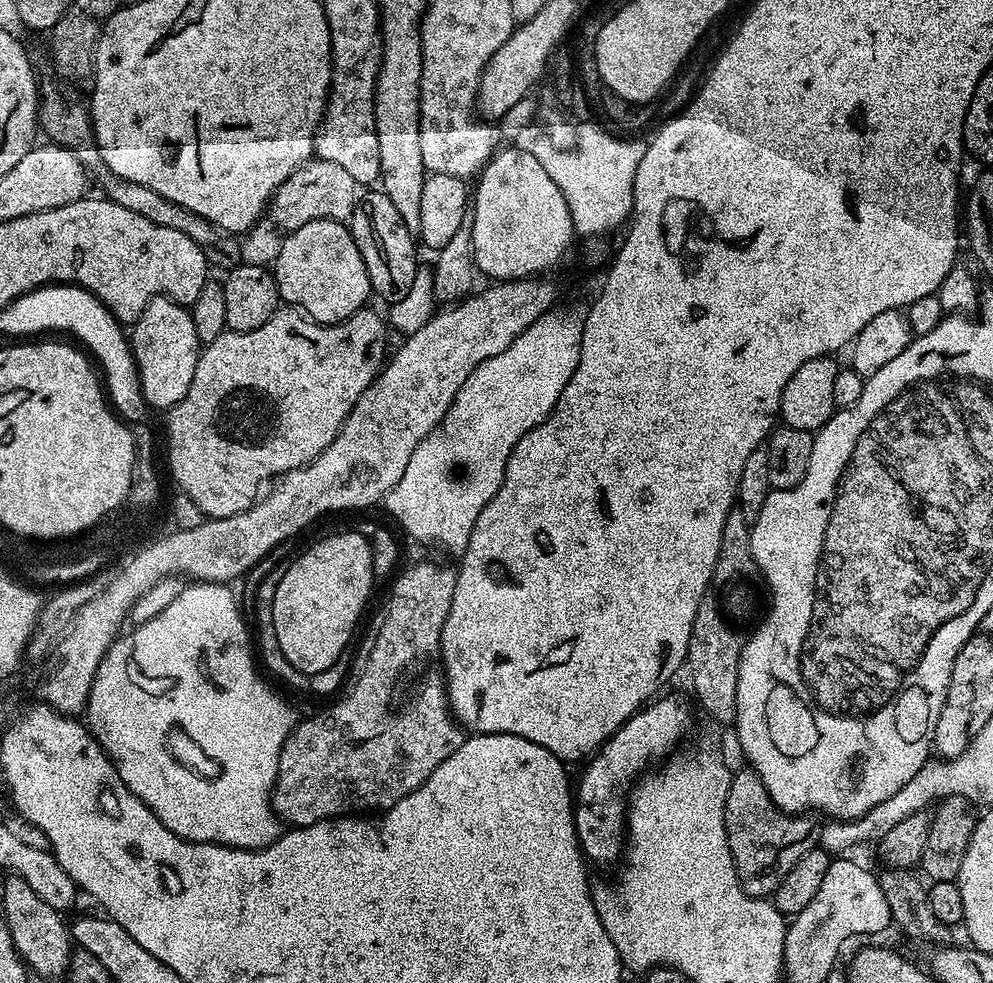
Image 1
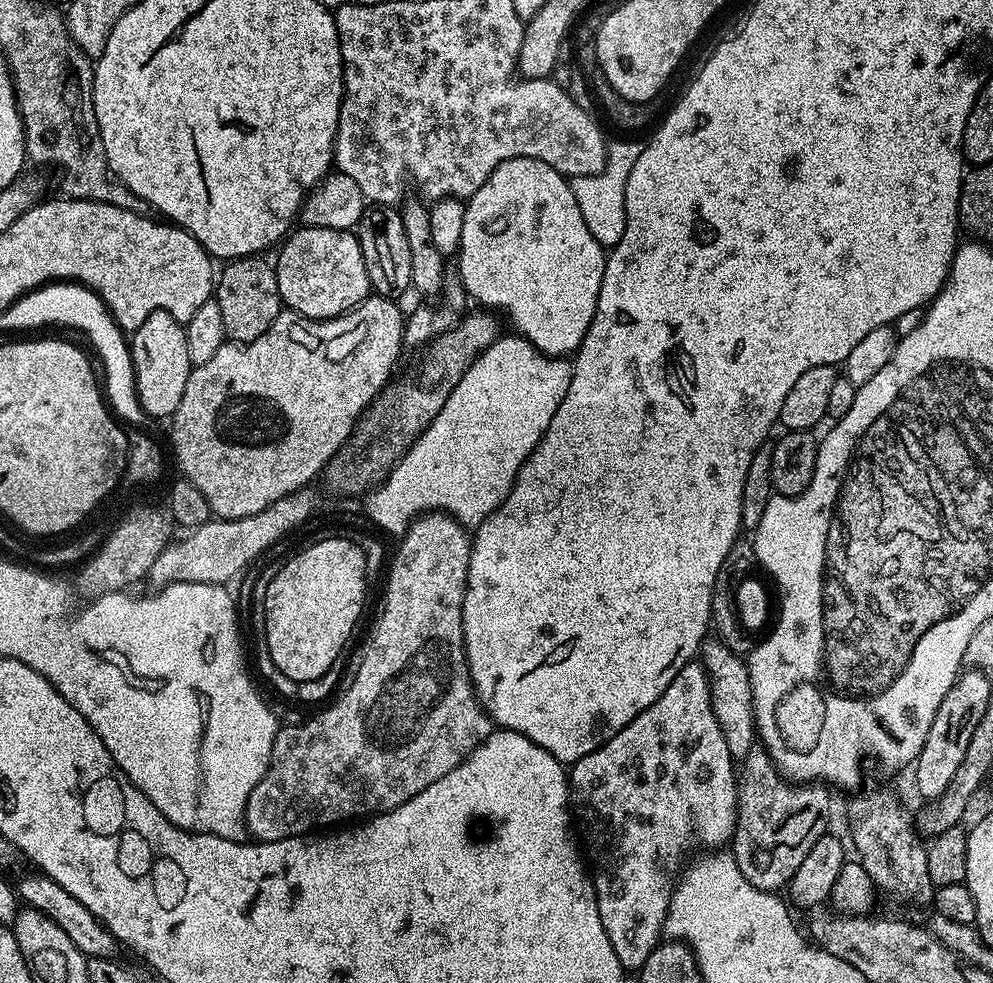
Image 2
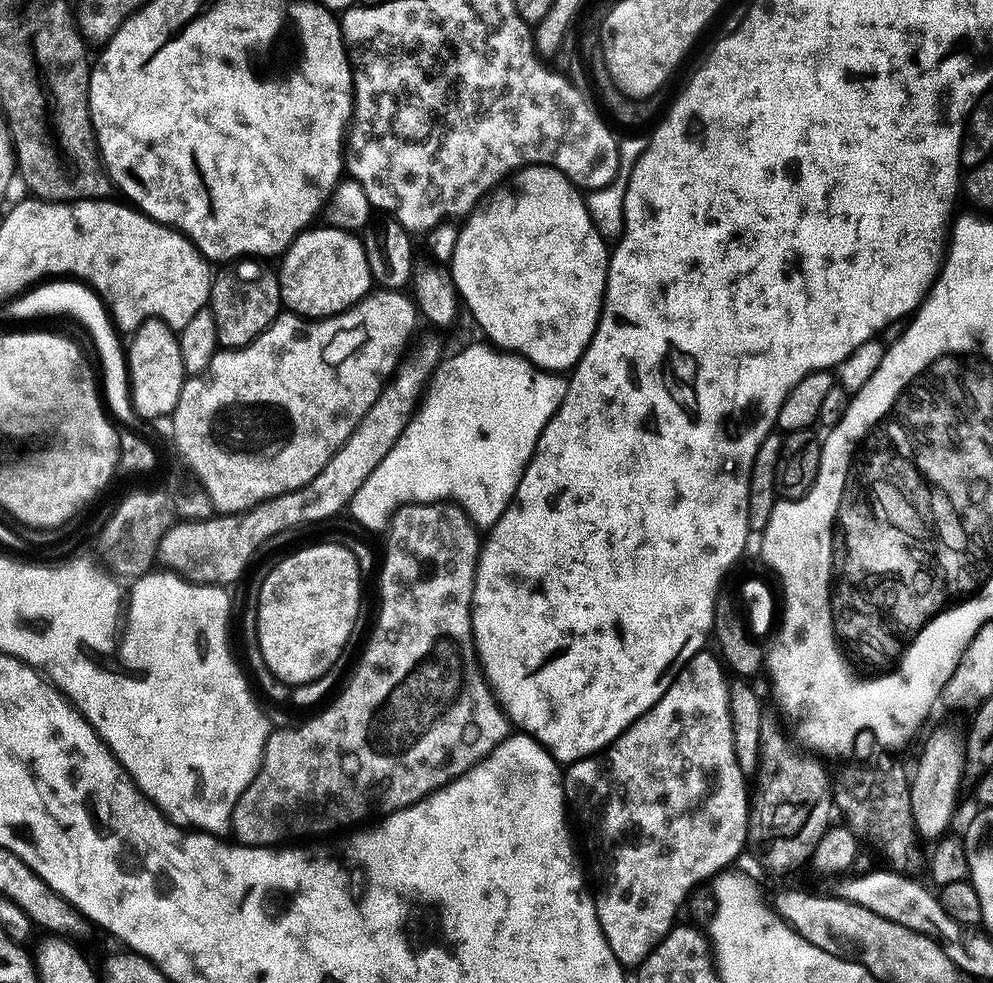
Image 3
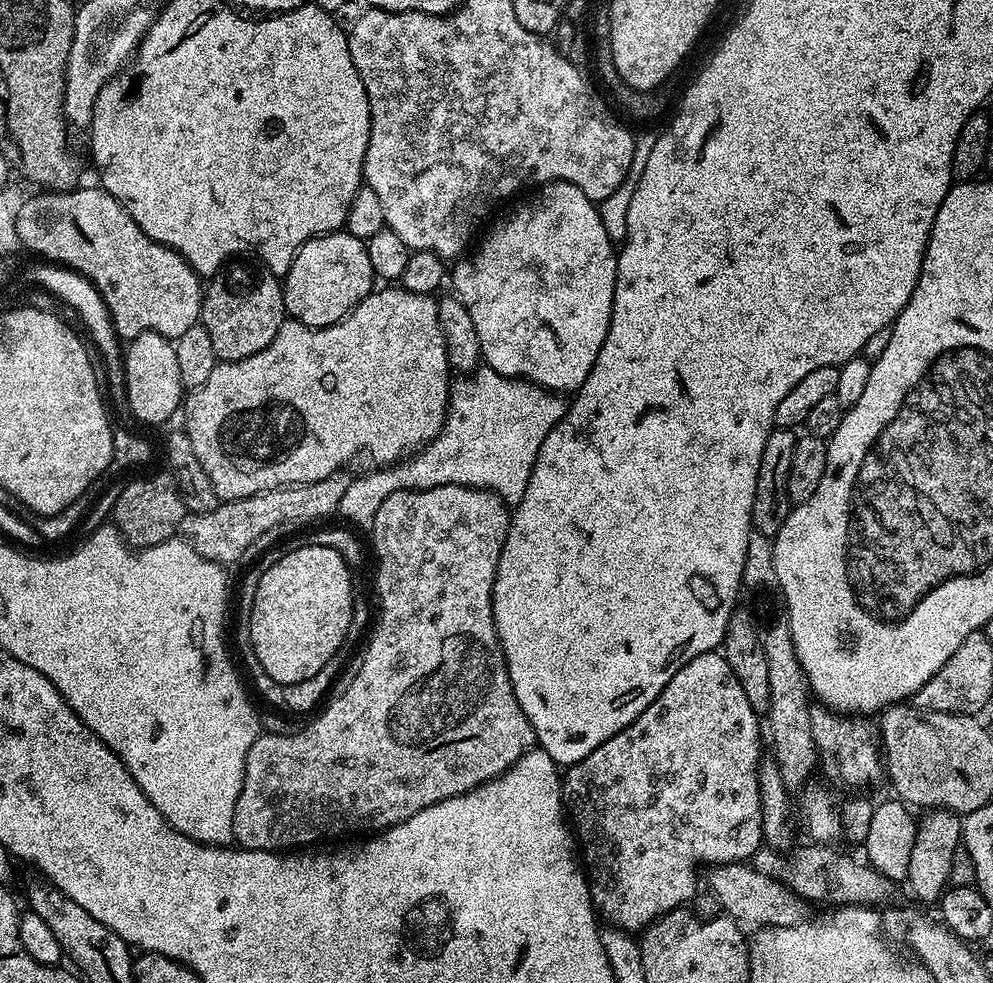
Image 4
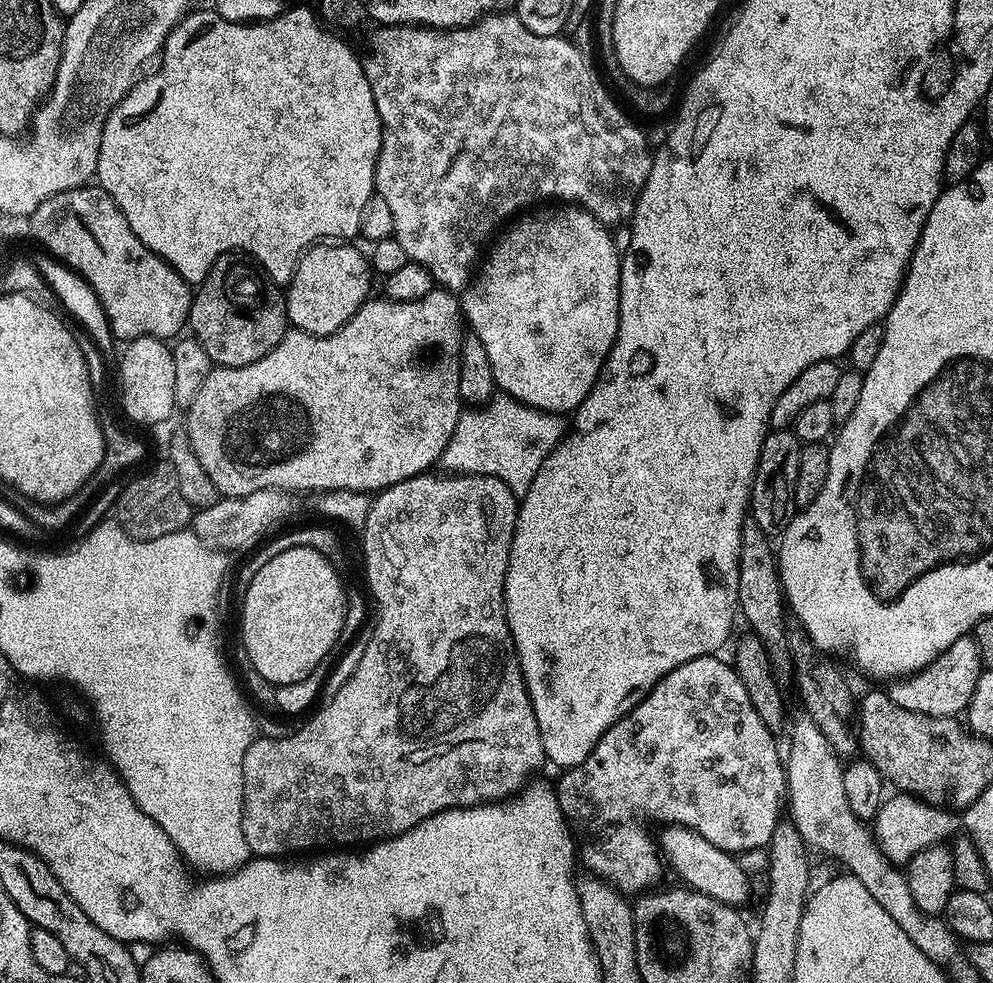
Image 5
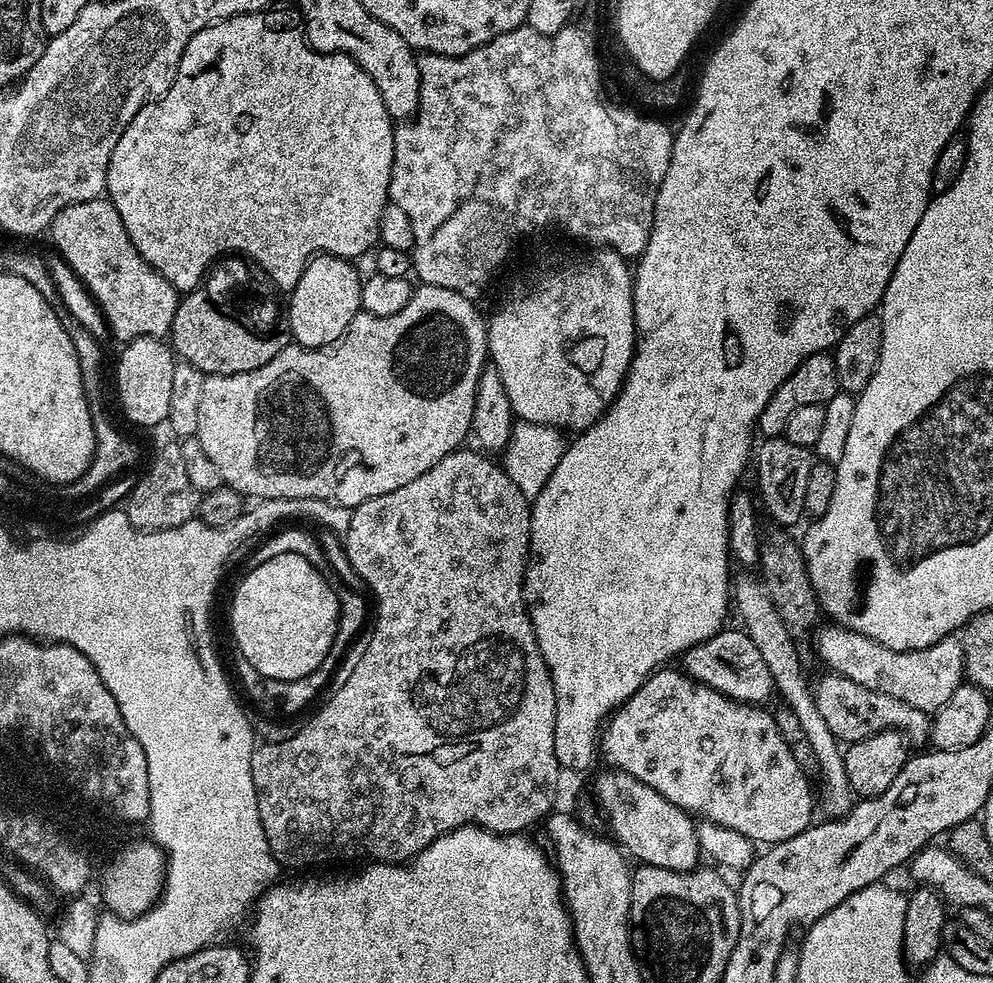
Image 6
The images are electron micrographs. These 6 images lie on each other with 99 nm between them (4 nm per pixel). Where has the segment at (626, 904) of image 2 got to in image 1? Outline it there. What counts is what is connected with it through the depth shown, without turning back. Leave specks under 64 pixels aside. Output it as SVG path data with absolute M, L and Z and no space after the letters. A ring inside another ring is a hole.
M676 696L660 699L645 704L601 744L604 753L600 760L594 761L592 768L588 768L588 776L575 785L576 839L589 861L612 864L621 859L626 848L626 789L637 777L647 773L655 765L652 764L655 760L671 757L677 751L676 743L687 734L692 724L692 712L686 701Z

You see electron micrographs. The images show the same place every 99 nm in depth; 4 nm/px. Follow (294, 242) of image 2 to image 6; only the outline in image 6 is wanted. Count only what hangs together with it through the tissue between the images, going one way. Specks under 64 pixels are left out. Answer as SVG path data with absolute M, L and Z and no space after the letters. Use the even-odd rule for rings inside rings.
M321 254L314 256L306 270L302 270L302 278L298 278L298 286L290 290L287 297L288 321L295 343L304 348L327 348L348 331L350 322L361 312L360 285L362 275L353 261L342 256Z

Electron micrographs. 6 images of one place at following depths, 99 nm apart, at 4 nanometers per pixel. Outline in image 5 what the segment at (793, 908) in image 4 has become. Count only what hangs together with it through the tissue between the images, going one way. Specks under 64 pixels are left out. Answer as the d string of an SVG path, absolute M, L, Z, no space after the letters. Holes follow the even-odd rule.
M668 826L665 832L658 838L658 848L663 859L681 876L687 887L695 892L706 894L723 904L741 906L748 900L748 882L750 876L739 868L737 859L728 852L723 852L718 846L706 842L702 834L698 834L692 828Z

